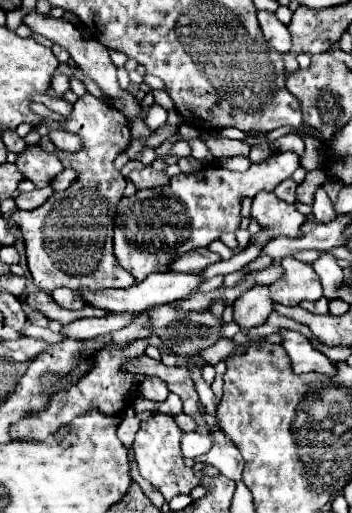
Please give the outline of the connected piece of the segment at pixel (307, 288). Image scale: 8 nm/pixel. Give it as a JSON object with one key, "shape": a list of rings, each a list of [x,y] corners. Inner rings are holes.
{"shape":[[[286,256],[282,260],[284,274],[282,280],[276,280],[270,286],[270,298],[280,304],[300,304],[302,300],[318,300],[322,298],[322,286],[318,280],[318,274],[312,270],[312,266]]]}

